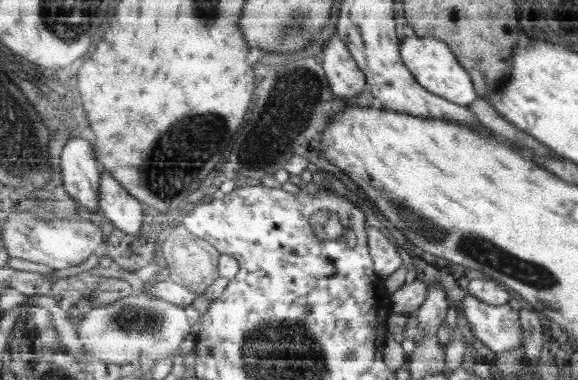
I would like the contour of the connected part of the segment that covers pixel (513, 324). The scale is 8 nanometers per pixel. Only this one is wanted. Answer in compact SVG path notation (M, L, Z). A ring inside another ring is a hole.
M468 294L462 301L462 313L470 323L474 337L494 353L513 349L522 352L523 335L519 313L511 306L490 305Z

